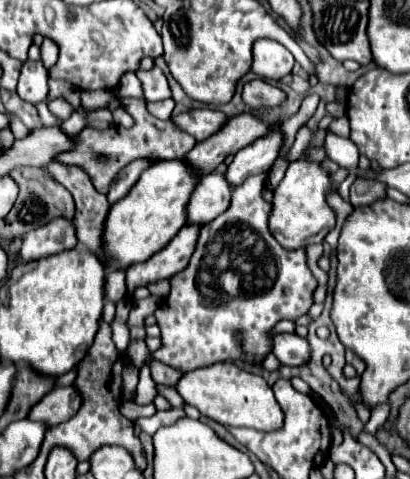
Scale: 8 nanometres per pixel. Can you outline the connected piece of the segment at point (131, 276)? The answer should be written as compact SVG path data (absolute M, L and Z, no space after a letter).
M187 224L179 230L179 234L161 248L159 254L153 254L145 262L131 264L127 268L127 290L133 294L137 286L147 286L151 282L157 282L161 278L171 278L173 274L181 272L187 266L187 260L191 258L191 252L195 252L195 240L199 238L201 224Z

